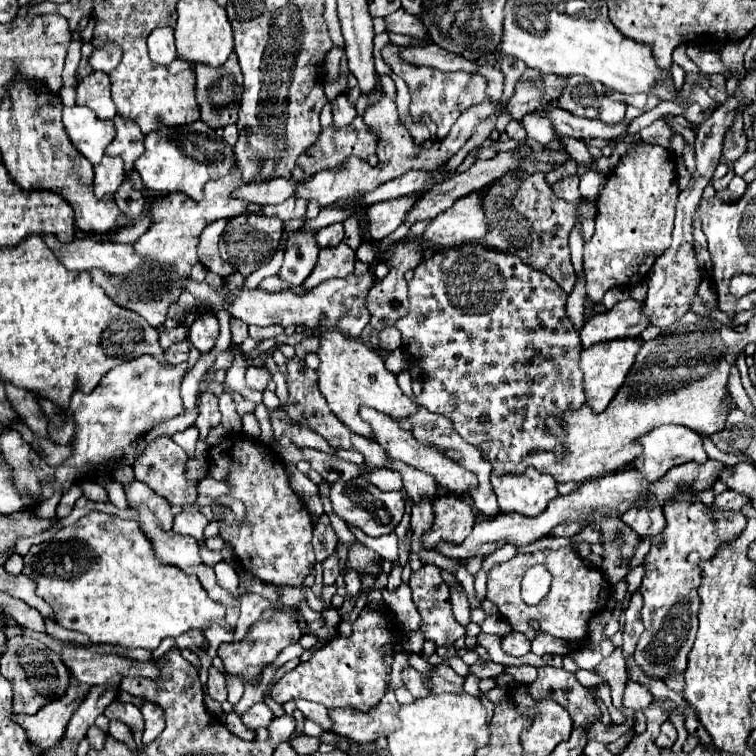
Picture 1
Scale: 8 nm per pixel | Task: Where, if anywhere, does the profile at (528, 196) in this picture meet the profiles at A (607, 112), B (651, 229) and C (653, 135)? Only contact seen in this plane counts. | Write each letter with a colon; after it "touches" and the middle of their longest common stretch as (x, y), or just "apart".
A: apart
B: touches (595, 209)
C: apart

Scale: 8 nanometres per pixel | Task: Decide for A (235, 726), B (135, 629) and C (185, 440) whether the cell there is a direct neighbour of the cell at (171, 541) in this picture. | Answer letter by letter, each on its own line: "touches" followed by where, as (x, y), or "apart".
A: apart
B: touches (178, 567)
C: apart

